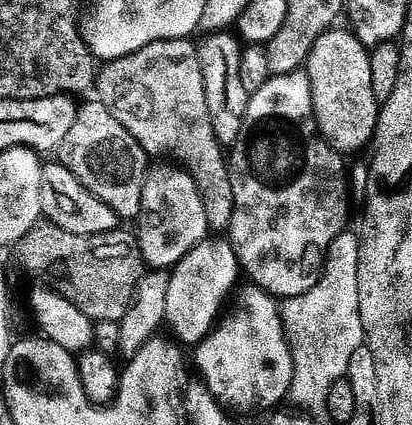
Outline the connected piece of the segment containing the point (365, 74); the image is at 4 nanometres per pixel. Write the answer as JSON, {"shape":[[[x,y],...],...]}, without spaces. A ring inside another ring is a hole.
{"shape":[[[332,28],[321,36],[317,42],[307,65],[306,74],[312,82],[312,96],[315,104],[315,118],[319,121],[319,132],[323,139],[344,156],[355,154],[372,145],[375,133],[379,128],[379,111],[381,99],[373,88],[373,64],[371,63],[372,51],[361,44],[361,40],[350,29]]]}

